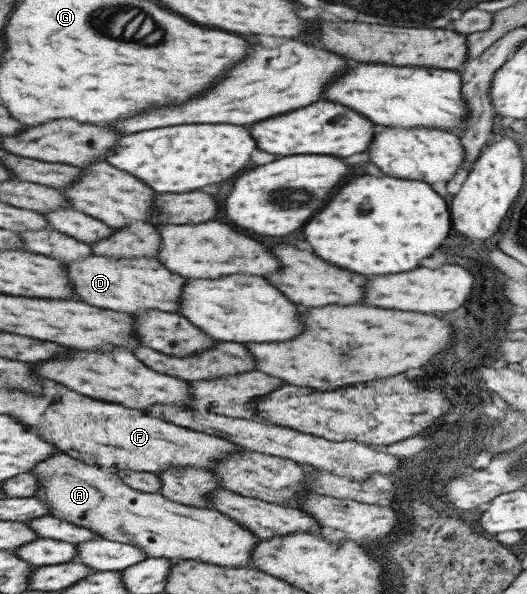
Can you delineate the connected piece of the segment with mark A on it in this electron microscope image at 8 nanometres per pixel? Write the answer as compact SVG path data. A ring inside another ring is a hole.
M61 451L54 452L49 458L38 462L29 474L35 476L39 486L33 497L47 505L49 516L71 521L71 524L96 532L100 538L130 544L149 557L198 560L219 567L243 568L249 566L252 550L260 541L236 520L215 509L179 504L155 492L139 492L123 484L115 473L94 464L85 464L82 460L71 458Z

